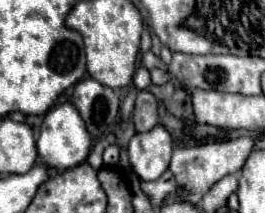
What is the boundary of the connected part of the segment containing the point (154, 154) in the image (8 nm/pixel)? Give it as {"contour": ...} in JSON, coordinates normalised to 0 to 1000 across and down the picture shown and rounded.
{"contour":[[[592,582],[562,620],[509,629],[487,667],[479,714],[494,789],[532,845],[592,845],[638,789],[653,657],[630,601],[615,582]]]}

